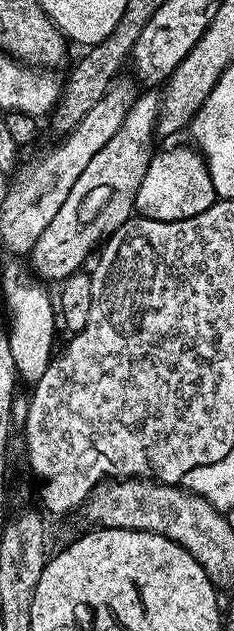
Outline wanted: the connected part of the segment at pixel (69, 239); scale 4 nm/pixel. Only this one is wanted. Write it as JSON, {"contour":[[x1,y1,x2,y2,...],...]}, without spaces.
{"contour":[[144,89,137,94,134,105,130,105,130,113,126,113,122,125,118,125,118,133,94,153,84,172,78,173,74,189,70,189,66,201,30,252,30,267,35,278,63,281,70,277,85,266,92,250,93,254,108,236,113,235,127,219,133,218,138,185,142,185,142,177,146,177,146,169,154,154,152,139,157,138,160,95,152,91,155,90]]}

